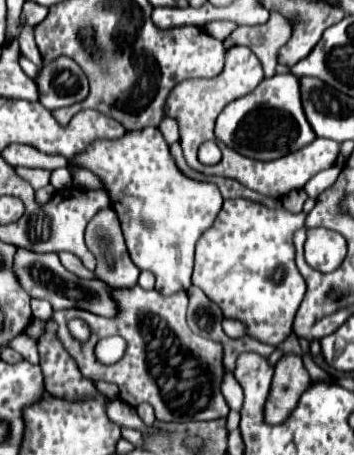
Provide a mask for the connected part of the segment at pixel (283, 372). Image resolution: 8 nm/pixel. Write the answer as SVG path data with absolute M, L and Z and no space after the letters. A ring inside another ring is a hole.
M294 352L284 354L276 364L270 398L266 402L266 422L284 424L290 412L298 406L300 394L310 384L310 376L302 364L302 358Z

